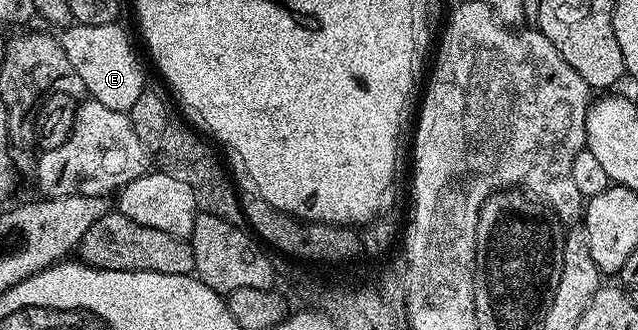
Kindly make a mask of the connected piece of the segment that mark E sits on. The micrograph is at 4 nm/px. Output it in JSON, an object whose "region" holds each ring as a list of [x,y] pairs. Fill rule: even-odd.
{"region":[[[115,22],[109,25],[81,25],[74,23],[68,25],[60,33],[59,39],[62,47],[65,48],[66,56],[69,57],[72,71],[79,74],[79,77],[83,79],[92,101],[101,103],[105,108],[114,111],[130,113],[134,101],[141,96],[141,92],[147,85],[147,79],[145,79],[139,58],[126,32],[119,27],[119,24]]]}

